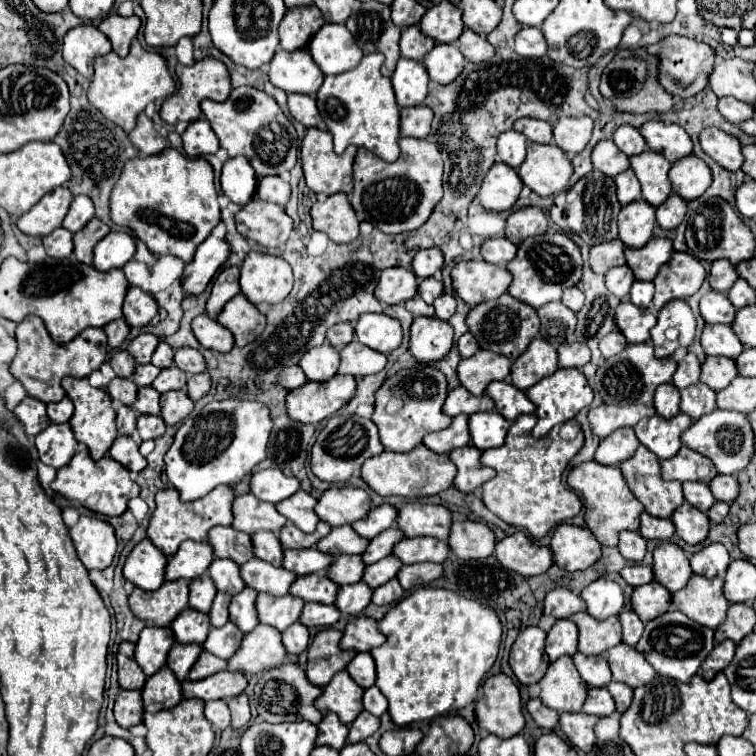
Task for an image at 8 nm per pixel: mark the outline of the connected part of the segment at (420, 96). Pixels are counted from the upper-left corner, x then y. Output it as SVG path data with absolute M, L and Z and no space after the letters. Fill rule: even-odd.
M401 57L391 75L391 83L397 97L397 105L413 107L413 105L421 105L423 99L427 97L429 75L421 61L411 61Z

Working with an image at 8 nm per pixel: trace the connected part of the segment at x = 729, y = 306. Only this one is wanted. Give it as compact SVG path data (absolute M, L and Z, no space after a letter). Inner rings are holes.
M709 291L707 295L703 295L699 309L701 309L701 317L705 319L705 323L727 323L729 325L733 323L735 313L737 313L729 297L717 291Z

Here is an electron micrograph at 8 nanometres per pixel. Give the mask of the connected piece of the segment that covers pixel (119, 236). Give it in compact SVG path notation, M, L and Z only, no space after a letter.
M111 231L103 241L95 245L93 265L99 271L119 269L135 255L135 239L123 231Z

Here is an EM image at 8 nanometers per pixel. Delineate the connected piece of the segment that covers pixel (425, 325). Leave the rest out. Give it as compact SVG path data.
M417 317L409 329L409 353L419 363L439 361L453 345L453 329L435 317Z

